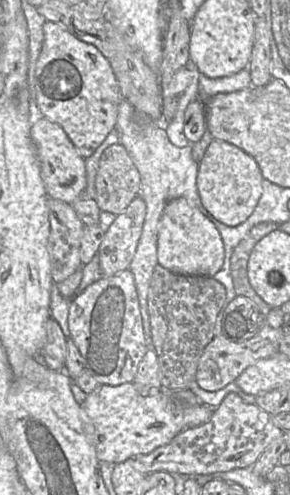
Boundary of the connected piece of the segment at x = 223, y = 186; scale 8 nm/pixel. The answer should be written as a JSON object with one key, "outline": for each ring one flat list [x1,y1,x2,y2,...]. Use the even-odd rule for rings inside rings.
{"outline":[[213,140,198,163,197,190,205,209,219,222,235,227,253,213,262,195,264,178,253,157,223,140]]}

